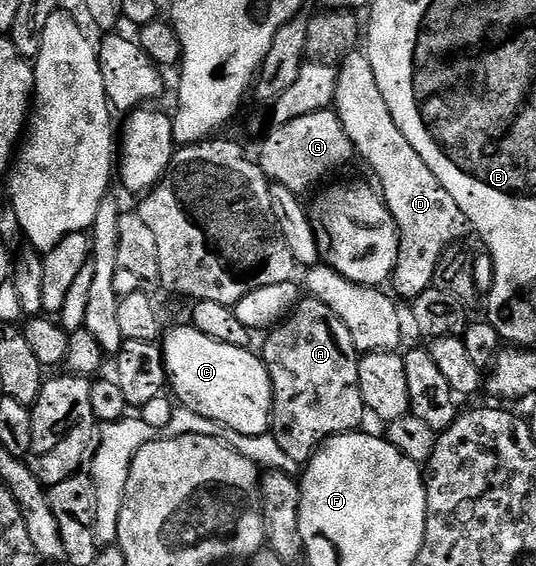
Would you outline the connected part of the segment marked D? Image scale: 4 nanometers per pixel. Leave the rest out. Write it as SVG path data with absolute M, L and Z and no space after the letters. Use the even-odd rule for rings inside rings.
M364 52L350 53L338 66L332 109L340 116L344 132L348 132L355 155L363 158L370 165L371 172L382 181L382 201L390 209L398 229L398 259L392 275L393 293L399 299L419 298L433 287L436 264L443 252L461 243L461 238L468 234L464 212L460 212L460 204L452 200L448 188L444 188L440 180L432 176L432 168L420 160L416 148L408 144L404 132L396 128L396 120L392 120L392 112L388 112L388 103L380 92L380 84L376 84L376 72L372 72L370 58Z

